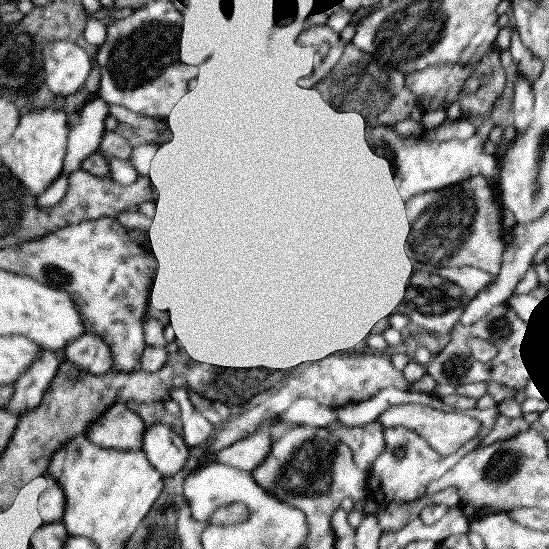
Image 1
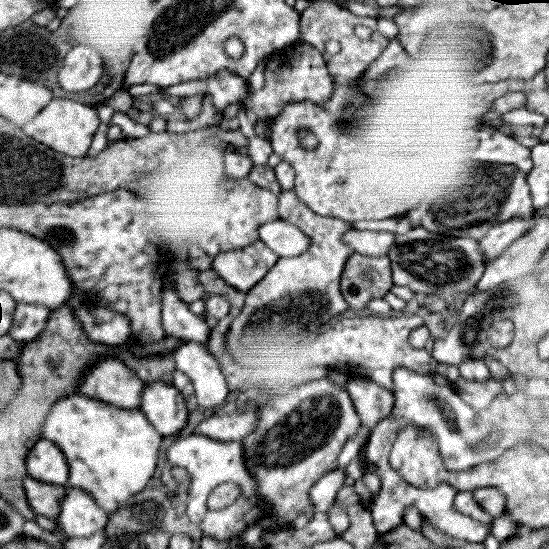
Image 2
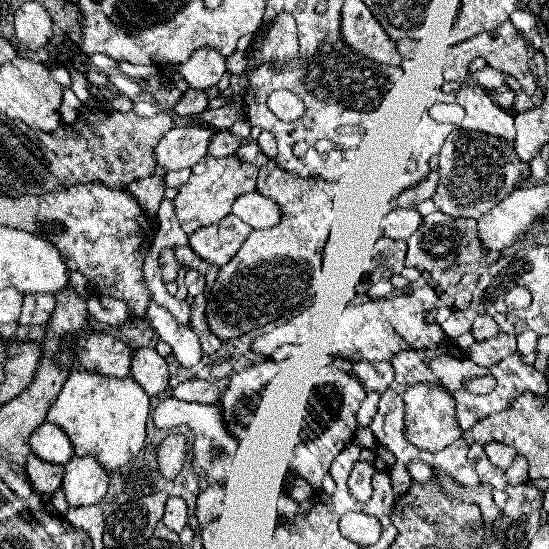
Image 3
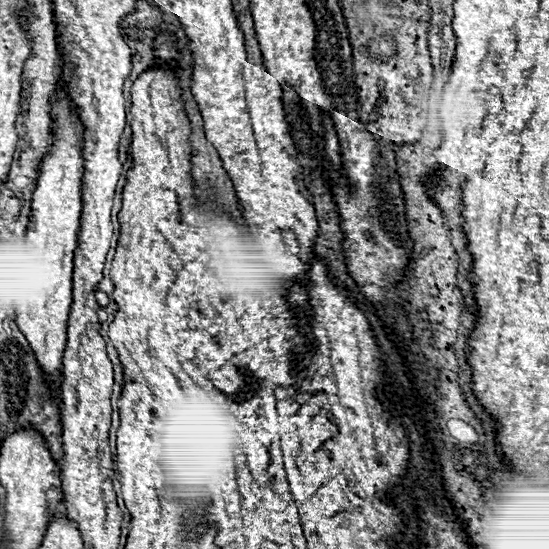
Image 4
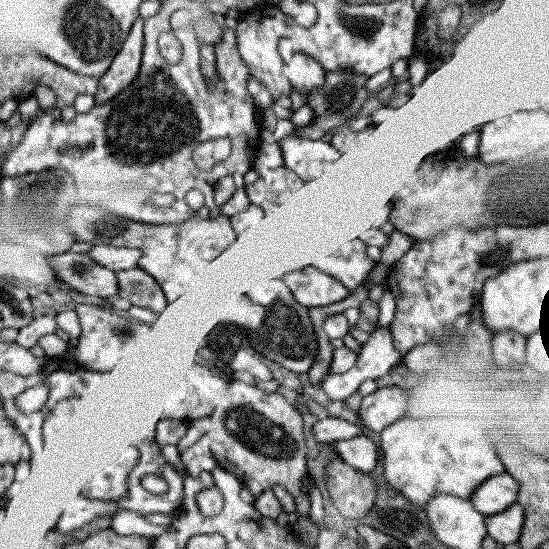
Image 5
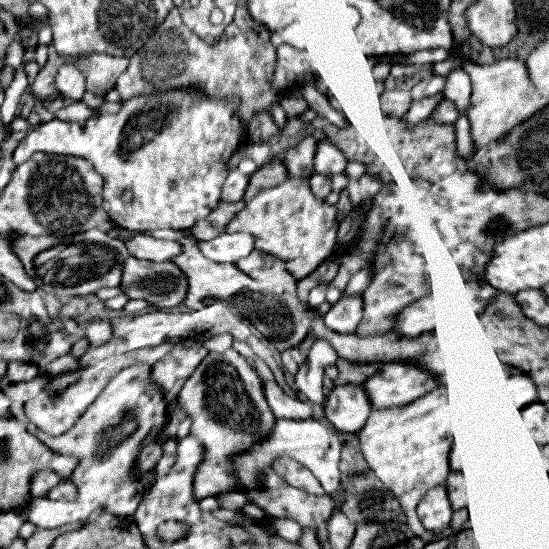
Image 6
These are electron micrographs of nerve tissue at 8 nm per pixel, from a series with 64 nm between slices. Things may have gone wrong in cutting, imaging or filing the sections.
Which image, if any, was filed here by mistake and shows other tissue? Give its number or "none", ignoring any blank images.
4

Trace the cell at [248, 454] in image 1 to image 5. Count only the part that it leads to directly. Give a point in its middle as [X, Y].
[331, 430]

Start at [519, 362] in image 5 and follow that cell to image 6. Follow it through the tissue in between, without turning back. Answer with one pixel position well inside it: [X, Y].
[533, 304]

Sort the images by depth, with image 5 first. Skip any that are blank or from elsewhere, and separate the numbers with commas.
5, 3, 2, 6, 1

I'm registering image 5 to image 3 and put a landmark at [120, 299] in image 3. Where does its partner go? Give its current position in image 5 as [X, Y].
[419, 345]

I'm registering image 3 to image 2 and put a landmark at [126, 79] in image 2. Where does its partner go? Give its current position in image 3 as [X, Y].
[89, 48]

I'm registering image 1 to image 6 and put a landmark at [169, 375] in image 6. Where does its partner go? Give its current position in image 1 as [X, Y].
[367, 446]

